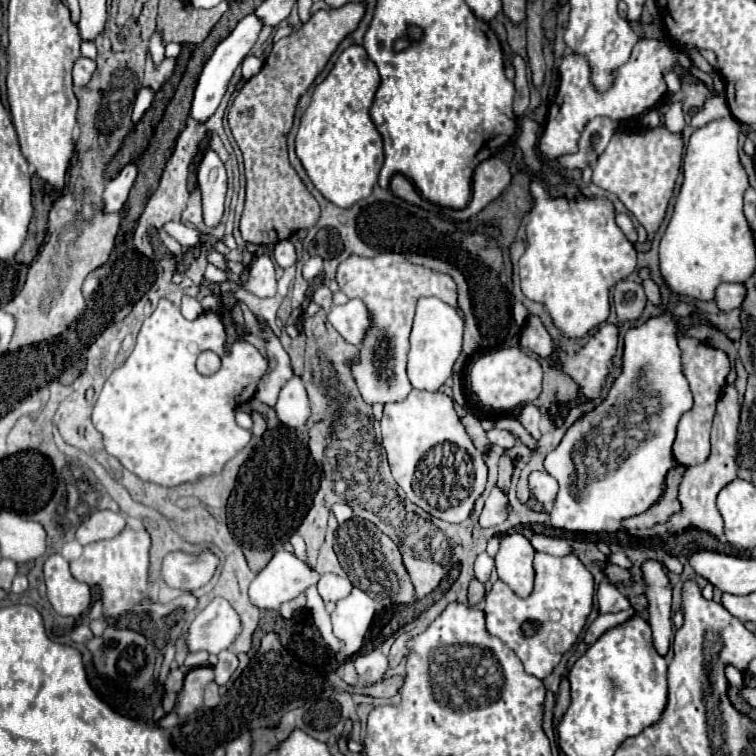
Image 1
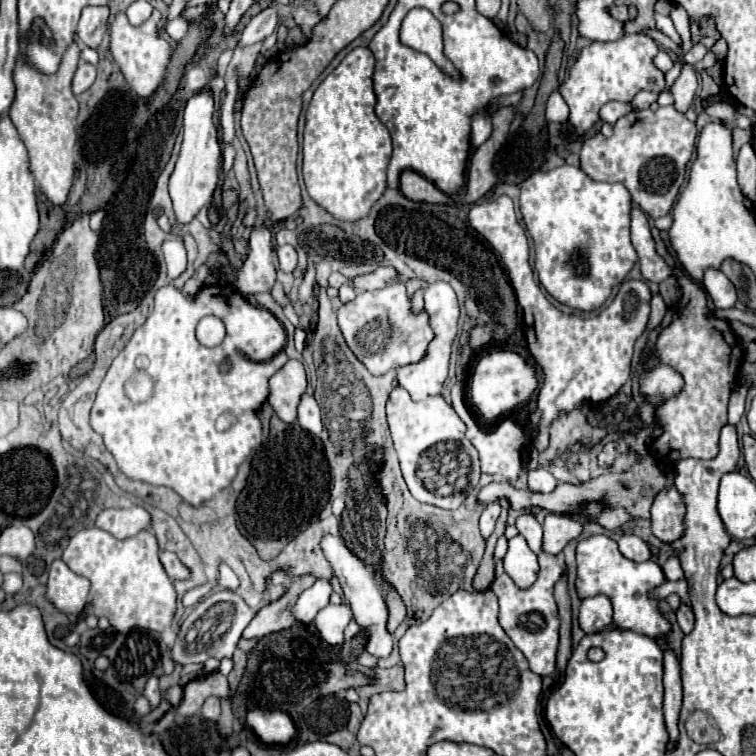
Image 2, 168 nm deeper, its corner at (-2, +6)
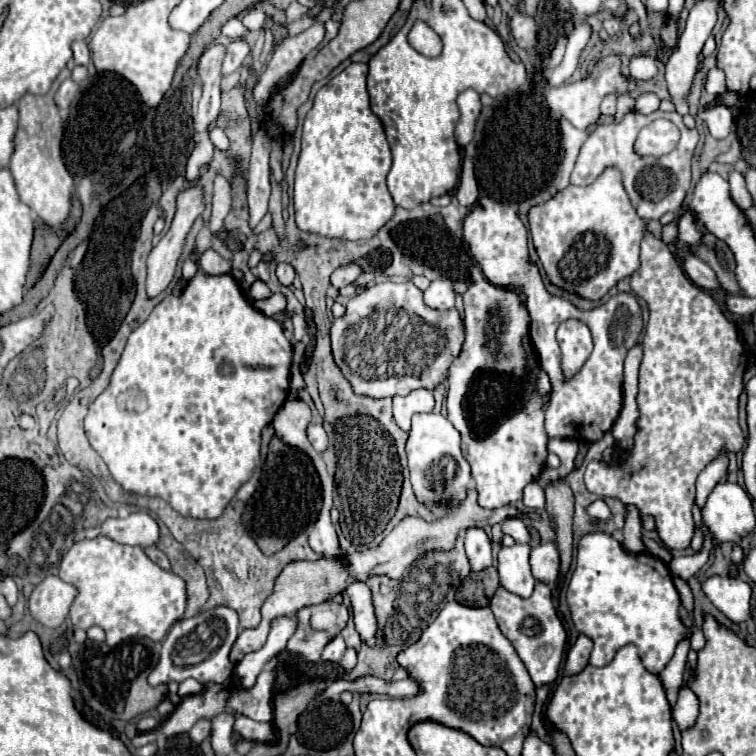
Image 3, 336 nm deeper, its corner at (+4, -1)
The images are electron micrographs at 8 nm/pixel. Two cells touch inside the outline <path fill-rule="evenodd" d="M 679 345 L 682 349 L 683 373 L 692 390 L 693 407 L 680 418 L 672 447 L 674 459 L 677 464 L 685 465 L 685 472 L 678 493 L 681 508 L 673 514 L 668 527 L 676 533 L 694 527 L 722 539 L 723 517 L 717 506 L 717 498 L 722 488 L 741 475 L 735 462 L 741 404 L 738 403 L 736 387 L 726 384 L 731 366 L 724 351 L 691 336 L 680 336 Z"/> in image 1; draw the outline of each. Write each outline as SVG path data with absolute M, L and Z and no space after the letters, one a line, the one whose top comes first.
M680 336L679 345L682 349L683 373L692 390L693 407L684 413L678 422L672 453L677 464L693 466L704 463L710 455L713 418L731 366L724 351L706 342L703 343L691 336Z
M725 384L723 392L717 402L716 412L711 427L711 450L707 461L699 465L685 466L684 477L681 478L678 499L681 508L673 514L668 527L671 532L680 533L691 527L708 531L719 539L723 537L723 517L717 506L720 490L731 481L740 477L741 471L737 468L735 458L738 444L738 429L740 422L741 404L738 391L734 385Z

